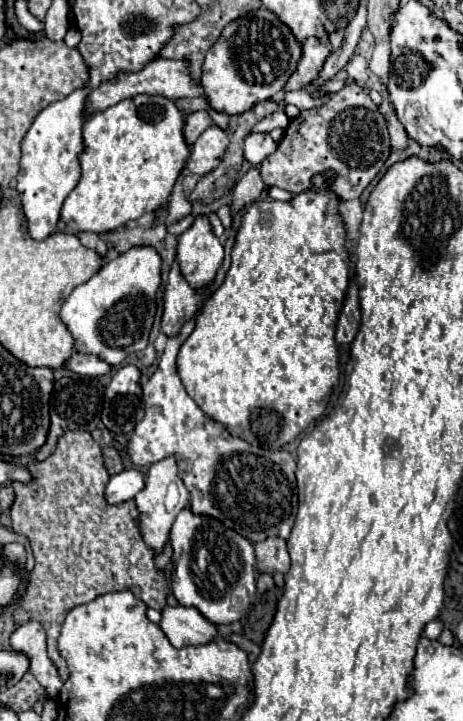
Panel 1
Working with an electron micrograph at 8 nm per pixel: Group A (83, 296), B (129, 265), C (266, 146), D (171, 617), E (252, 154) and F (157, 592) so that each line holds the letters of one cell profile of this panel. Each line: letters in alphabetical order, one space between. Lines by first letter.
A B
C E
D
F

